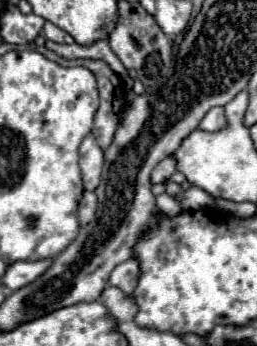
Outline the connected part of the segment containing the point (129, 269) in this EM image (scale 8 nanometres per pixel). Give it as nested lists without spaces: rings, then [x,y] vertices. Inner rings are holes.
[[[131,259],[131,261],[125,261],[125,263],[121,263],[121,265],[117,265],[113,269],[113,273],[109,277],[109,285],[121,289],[127,295],[133,295],[135,283],[139,281],[139,275],[141,275],[139,261],[137,259]]]

